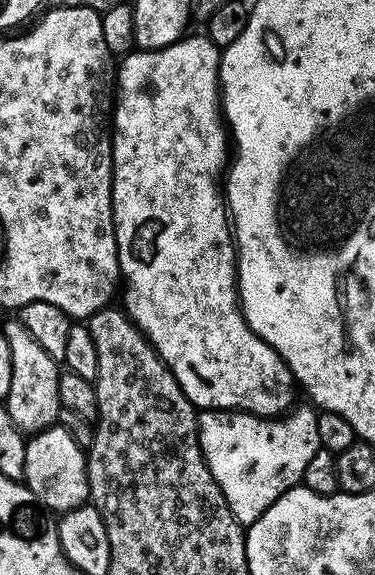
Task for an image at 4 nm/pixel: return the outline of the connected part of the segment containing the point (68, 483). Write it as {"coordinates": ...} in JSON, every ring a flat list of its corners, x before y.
{"coordinates":[[57,423,25,440,22,481,44,508,56,515,69,513,89,500,86,453,66,426]]}

